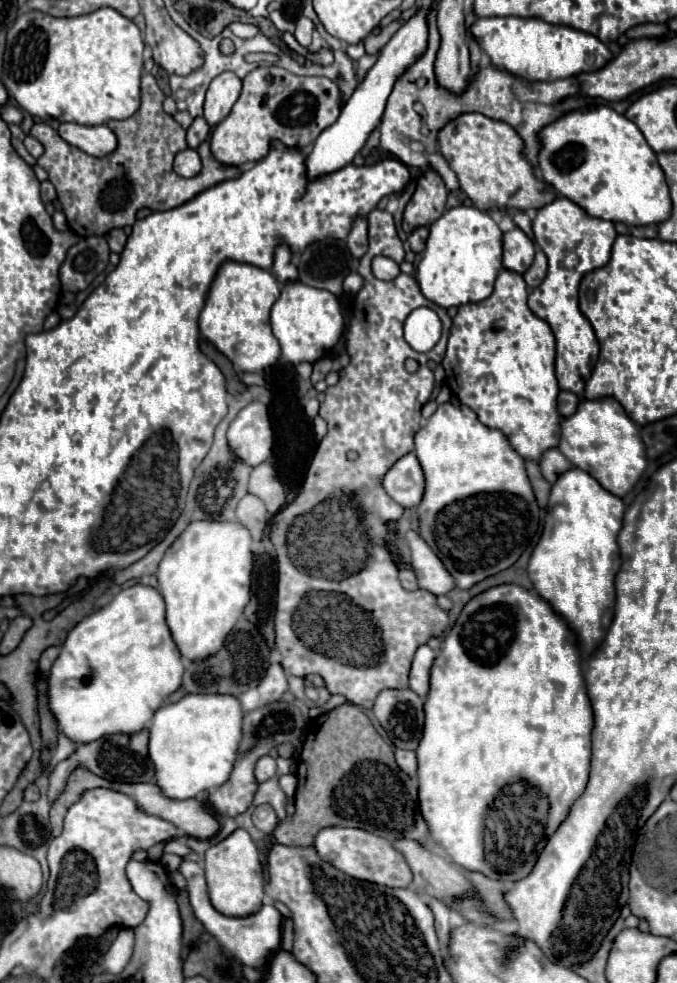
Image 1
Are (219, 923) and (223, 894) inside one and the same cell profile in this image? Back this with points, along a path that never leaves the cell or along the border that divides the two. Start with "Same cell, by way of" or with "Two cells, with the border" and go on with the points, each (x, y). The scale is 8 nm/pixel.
Two cells, with the border (202, 862), (211, 904), (219, 912), (234, 917), (249, 916), (249, 914), (257, 912), (266, 901)

